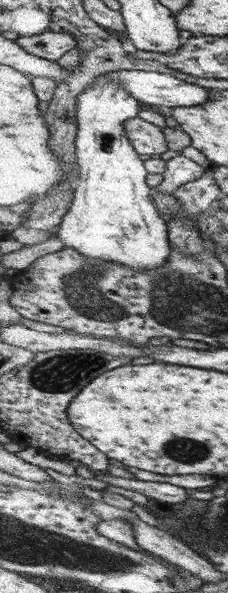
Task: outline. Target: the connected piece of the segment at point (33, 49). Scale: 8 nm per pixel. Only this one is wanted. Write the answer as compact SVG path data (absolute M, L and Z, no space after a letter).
M60 32L21 36L17 41L32 54L55 61L79 46L73 34Z

